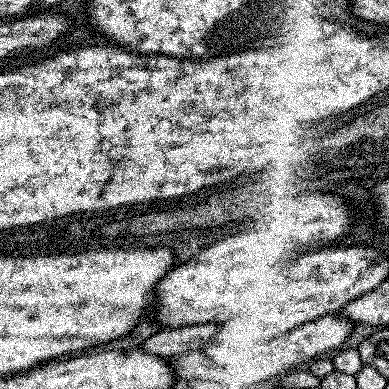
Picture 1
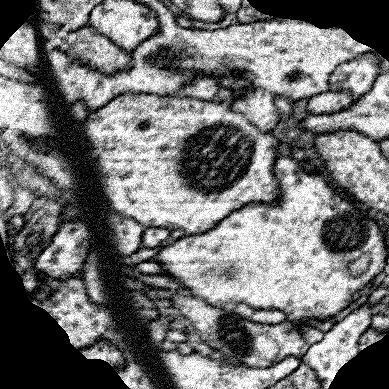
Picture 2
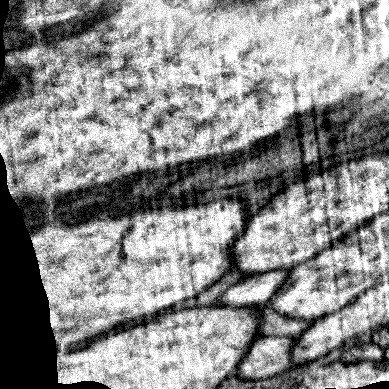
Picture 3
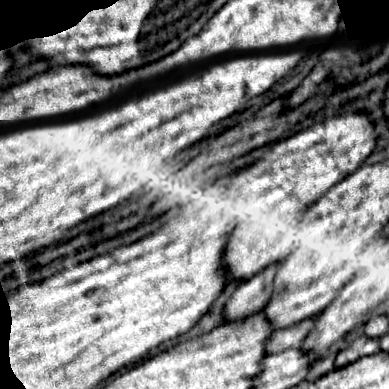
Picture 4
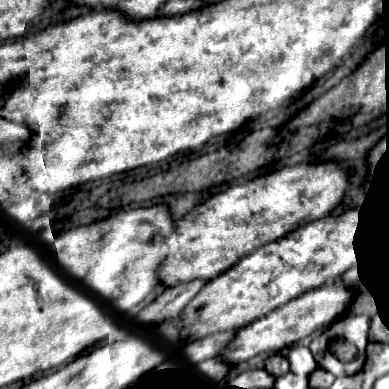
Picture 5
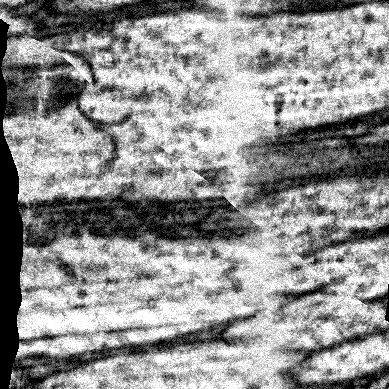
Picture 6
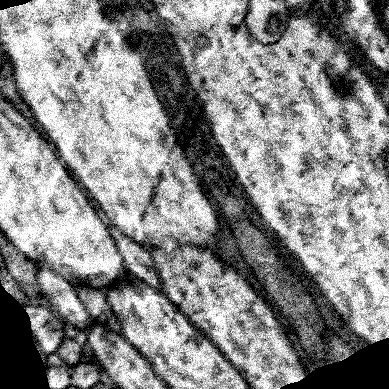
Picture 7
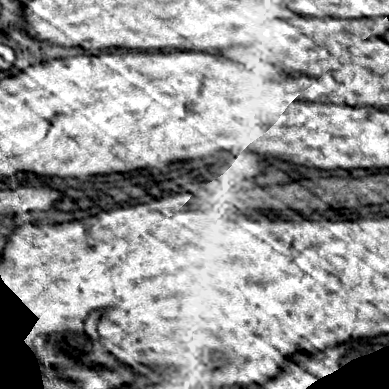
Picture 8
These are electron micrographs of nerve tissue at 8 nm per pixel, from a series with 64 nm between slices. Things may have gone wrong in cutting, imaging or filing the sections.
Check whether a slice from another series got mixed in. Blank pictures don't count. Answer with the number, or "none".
2

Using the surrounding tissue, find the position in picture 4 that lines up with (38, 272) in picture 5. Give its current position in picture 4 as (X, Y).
(86, 285)

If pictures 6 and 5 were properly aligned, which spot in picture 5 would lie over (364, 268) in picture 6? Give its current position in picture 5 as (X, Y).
(331, 244)

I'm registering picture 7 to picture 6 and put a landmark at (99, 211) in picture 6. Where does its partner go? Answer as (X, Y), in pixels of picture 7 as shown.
(162, 57)

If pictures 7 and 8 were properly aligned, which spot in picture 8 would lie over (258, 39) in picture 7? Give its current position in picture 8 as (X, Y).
(115, 304)

